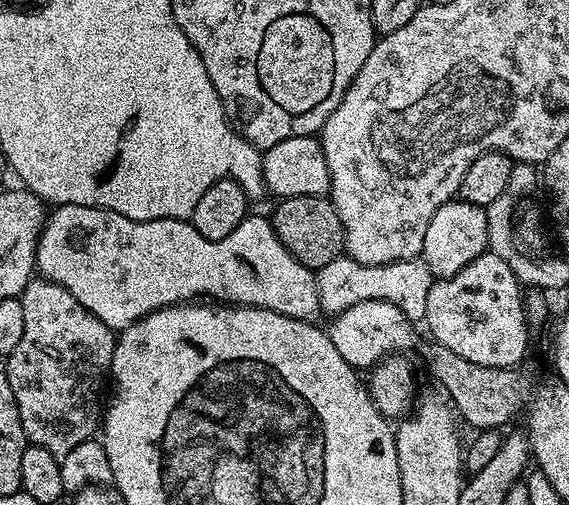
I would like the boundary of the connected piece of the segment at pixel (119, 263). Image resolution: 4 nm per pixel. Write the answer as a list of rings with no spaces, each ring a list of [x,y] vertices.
[[[60,205],[47,216],[46,225],[42,229],[42,234],[38,240],[36,269],[45,280],[54,281],[56,284],[64,286],[89,313],[94,315],[96,319],[100,319],[100,323],[107,325],[111,331],[121,331],[128,328],[129,325],[135,325],[141,317],[147,317],[150,313],[155,313],[157,309],[162,309],[166,305],[194,303],[199,299],[209,299],[214,303],[225,303],[230,307],[267,309],[268,311],[283,313],[285,317],[291,317],[297,321],[311,323],[317,322],[319,320],[317,317],[320,316],[315,274],[308,267],[300,264],[284,247],[284,243],[280,243],[276,231],[270,225],[270,218],[266,215],[263,215],[263,217],[247,215],[240,223],[240,227],[236,227],[236,231],[232,231],[232,235],[228,235],[219,241],[209,241],[200,236],[194,230],[193,224],[186,219],[169,217],[168,219],[156,219],[155,221],[133,221],[116,211],[108,211],[107,209],[97,209],[87,205]]]

